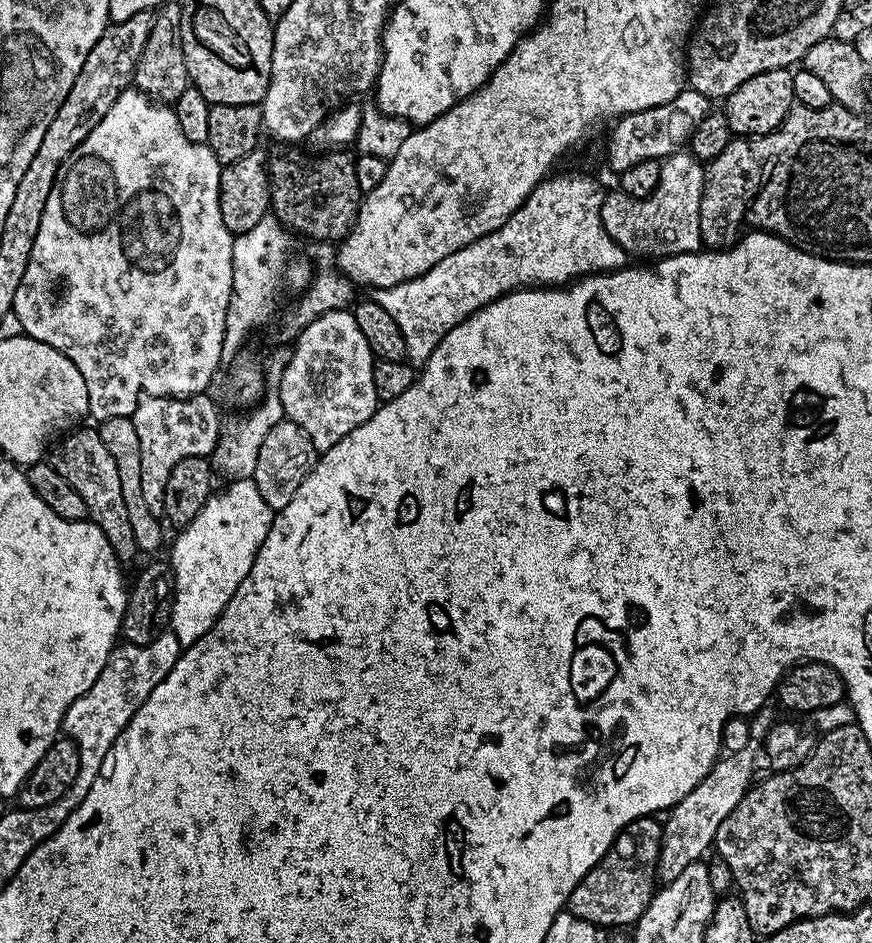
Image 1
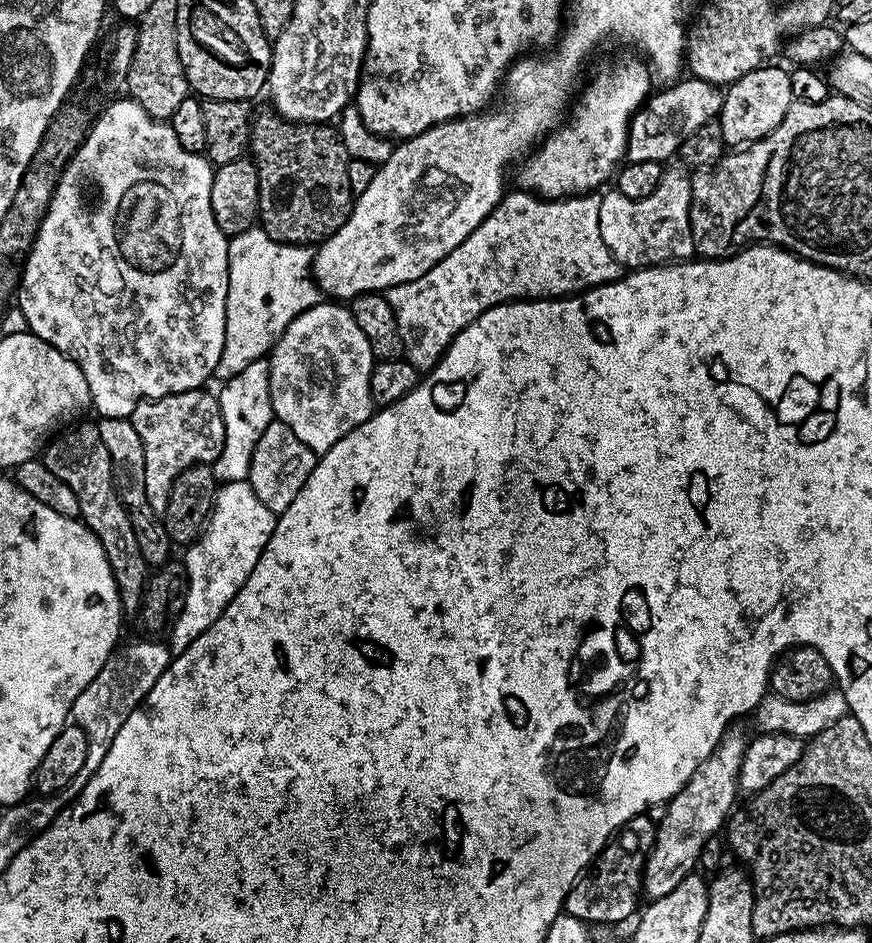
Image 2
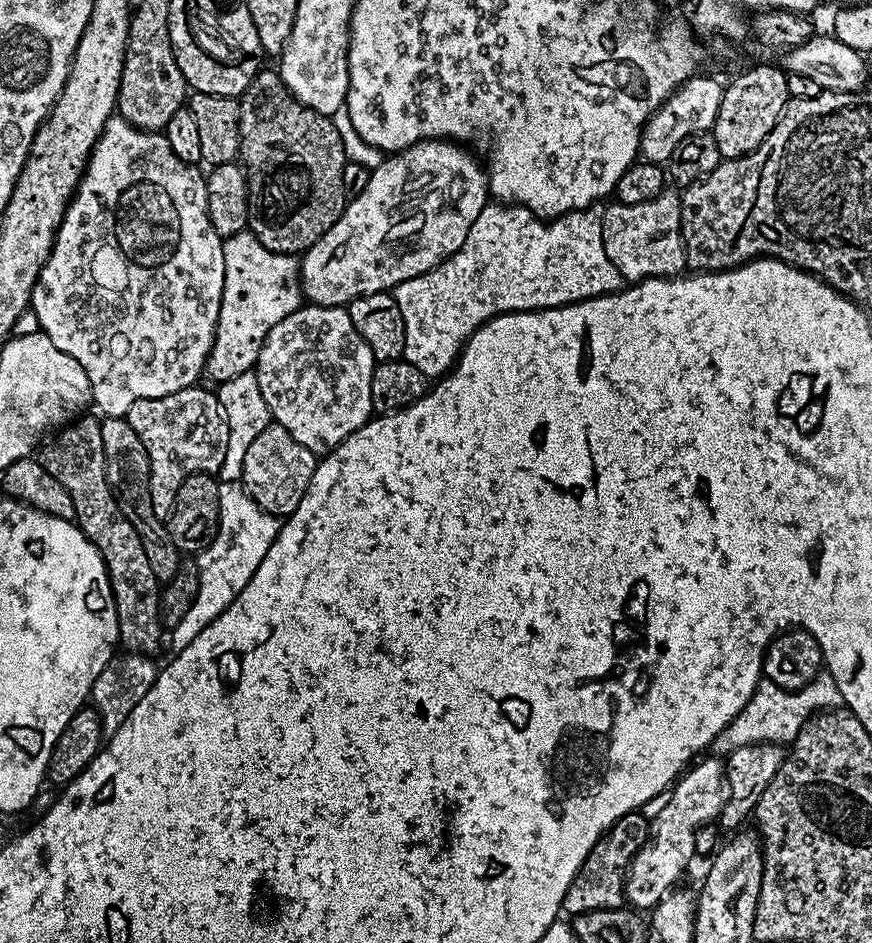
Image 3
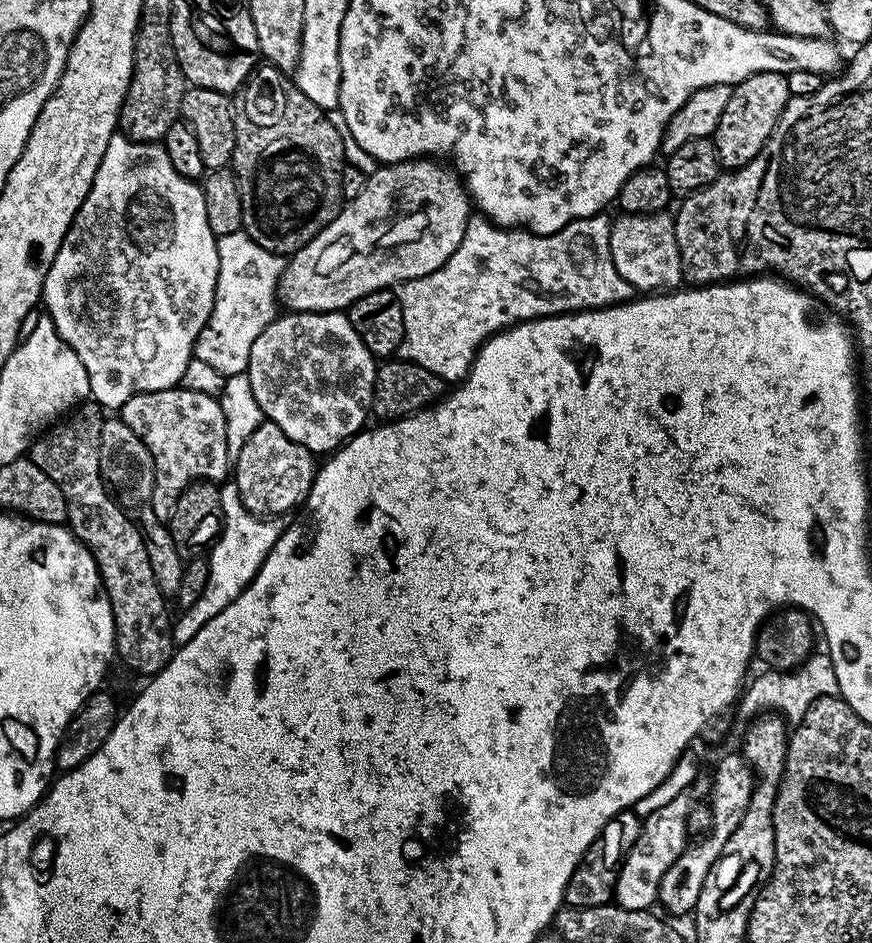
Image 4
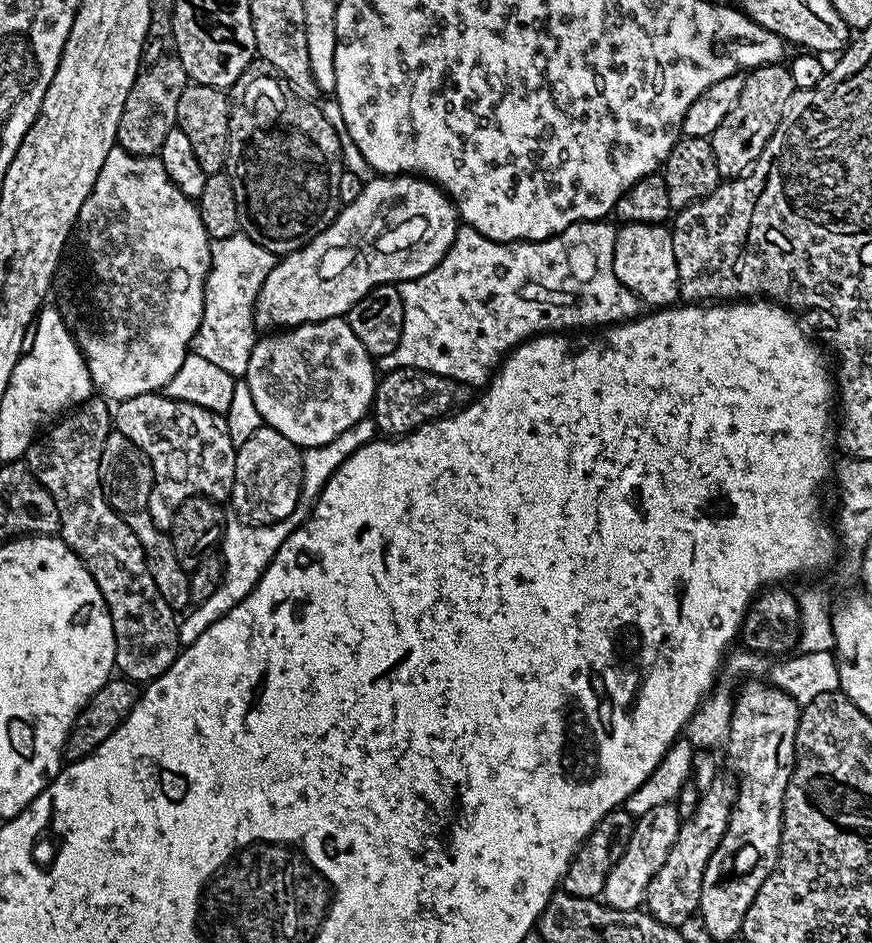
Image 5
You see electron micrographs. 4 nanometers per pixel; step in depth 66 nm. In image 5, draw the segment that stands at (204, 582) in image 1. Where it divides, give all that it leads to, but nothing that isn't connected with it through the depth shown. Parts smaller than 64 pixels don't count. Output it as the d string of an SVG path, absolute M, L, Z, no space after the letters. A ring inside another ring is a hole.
M301 506L292 513L289 519L279 520L273 524L243 524L242 521L235 518L229 519L225 523L224 538L218 545L218 551L224 557L224 577L218 590L214 590L214 594L210 594L210 598L206 598L206 602L195 605L187 613L189 616L185 620L183 617L179 621L181 645L193 644L198 638L198 634L205 632L211 624L218 622L218 618L222 618L231 608L238 606L238 602L242 602L242 598L246 598L252 593L254 586L268 569L268 563L272 561L274 554L278 554L282 542L286 542L286 538L290 538L290 534L298 524L307 520L308 514L309 509Z

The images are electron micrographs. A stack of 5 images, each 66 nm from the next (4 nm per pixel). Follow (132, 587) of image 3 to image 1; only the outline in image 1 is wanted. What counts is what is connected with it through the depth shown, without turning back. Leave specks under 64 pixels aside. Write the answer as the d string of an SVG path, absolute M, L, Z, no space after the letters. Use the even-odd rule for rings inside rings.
M77 427L67 433L51 449L50 463L74 490L86 502L88 519L96 524L106 534L110 546L116 551L116 558L121 562L132 560L138 556L134 542L134 530L130 530L130 514L126 514L126 502L122 502L122 482L118 482L118 466L116 460L110 458L110 450L102 442L99 431L95 427Z

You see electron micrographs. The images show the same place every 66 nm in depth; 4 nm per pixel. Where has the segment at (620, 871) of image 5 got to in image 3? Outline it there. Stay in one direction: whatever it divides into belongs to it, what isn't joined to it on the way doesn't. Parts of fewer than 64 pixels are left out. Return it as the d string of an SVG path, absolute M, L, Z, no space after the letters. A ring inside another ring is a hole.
M700 758L695 761L673 783L669 791L669 801L658 816L650 821L648 840L634 854L630 862L628 880L624 883L624 895L633 909L651 910L681 883L680 875L694 860L694 834L704 824L713 823L724 809L726 781L724 760L720 758Z

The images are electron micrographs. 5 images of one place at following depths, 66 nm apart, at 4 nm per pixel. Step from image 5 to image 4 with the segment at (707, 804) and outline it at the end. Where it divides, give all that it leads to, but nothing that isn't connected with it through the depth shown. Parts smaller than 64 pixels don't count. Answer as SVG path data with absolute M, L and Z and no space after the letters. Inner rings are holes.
M739 751L732 752L717 762L716 769L712 772L712 808L710 808L712 825L703 836L689 843L674 862L674 866L670 866L666 874L662 874L658 904L669 912L667 913L669 917L684 916L687 912L689 915L695 909L698 894L702 894L702 882L706 882L706 874L710 874L714 862L718 862L722 846L730 842L730 834L734 834L738 822L742 820L742 814L746 814L746 806L750 806L750 798L756 789L757 779L756 773L752 771L752 765Z

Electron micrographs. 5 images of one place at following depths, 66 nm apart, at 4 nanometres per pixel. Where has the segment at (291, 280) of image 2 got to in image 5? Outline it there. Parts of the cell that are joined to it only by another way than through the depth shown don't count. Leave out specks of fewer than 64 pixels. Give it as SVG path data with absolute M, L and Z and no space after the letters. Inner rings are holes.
M237 234L230 238L211 241L212 261L204 287L202 322L192 339L191 351L206 358L211 365L226 370L235 378L248 374L248 363L258 339L256 299L266 274L276 265L277 257L249 236Z

